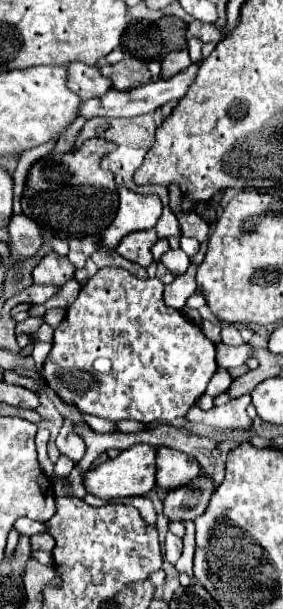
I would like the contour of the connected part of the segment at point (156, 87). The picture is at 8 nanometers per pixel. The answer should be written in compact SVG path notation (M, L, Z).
M189 66L187 70L175 74L173 78L169 80L155 80L151 82L149 86L137 86L137 88L129 88L129 90L111 90L109 94L105 94L103 98L93 98L89 102L83 102L81 104L81 110L79 114L85 116L85 118L93 118L93 116L111 116L111 118L119 118L119 116L141 116L141 114L147 114L147 112L153 112L153 110L159 110L163 104L167 104L169 100L175 100L175 98L183 98L189 90L189 86L193 84L193 78L197 76L197 70L199 66Z

